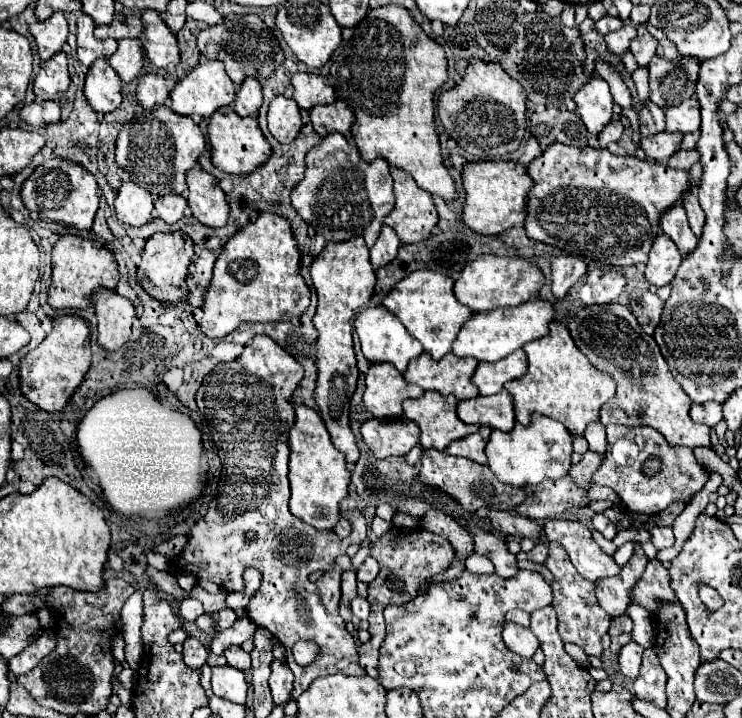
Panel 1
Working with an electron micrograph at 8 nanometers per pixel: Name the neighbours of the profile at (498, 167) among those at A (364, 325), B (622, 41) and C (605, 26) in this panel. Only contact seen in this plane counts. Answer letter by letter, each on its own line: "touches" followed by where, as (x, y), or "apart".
A: apart
B: apart
C: apart

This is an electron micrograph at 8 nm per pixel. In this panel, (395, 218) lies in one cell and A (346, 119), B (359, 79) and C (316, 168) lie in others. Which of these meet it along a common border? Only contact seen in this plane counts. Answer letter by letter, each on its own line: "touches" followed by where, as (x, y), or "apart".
A: apart
B: touches (413, 178)
C: touches (394, 195)

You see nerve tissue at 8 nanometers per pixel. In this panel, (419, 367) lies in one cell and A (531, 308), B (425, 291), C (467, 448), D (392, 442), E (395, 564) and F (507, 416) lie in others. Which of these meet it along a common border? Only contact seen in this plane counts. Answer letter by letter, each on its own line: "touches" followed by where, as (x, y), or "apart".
A: touches (464, 357)
B: touches (435, 359)
C: apart
D: apart
E: apart
F: touches (468, 398)

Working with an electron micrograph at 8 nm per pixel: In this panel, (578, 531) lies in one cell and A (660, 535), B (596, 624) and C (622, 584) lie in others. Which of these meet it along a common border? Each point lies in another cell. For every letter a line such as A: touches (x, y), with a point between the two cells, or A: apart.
A: apart
B: touches (571, 561)
C: touches (611, 576)

